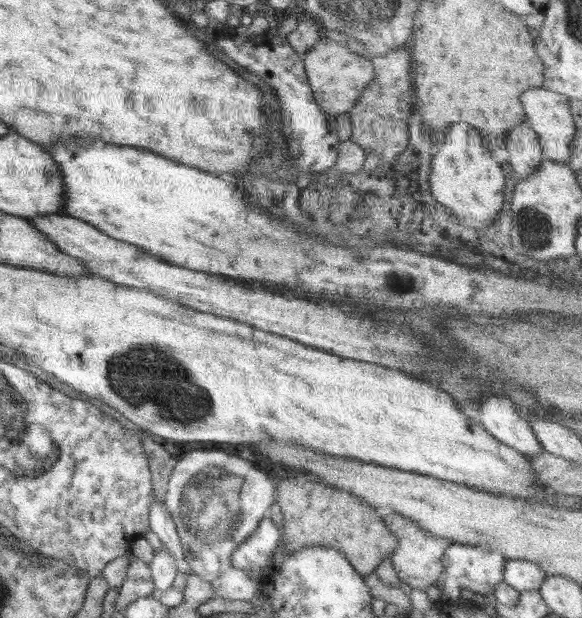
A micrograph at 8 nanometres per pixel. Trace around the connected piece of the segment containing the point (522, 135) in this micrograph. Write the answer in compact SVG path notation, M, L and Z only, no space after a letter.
M526 116L518 126L513 126L505 134L504 146L510 154L509 163L515 170L518 180L535 173L535 168L544 160L539 137L532 130Z

